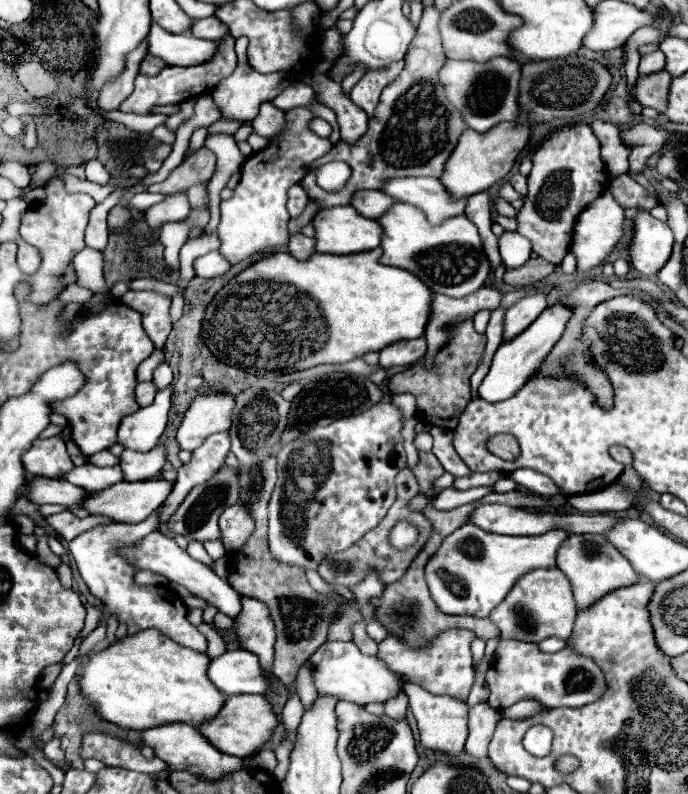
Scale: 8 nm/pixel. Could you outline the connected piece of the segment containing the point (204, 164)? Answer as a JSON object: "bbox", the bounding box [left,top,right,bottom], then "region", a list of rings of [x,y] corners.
{"bbox":[147,146,215,194],"region":[[[203,146],[199,152],[191,154],[191,158],[187,158],[181,166],[177,166],[167,180],[147,186],[147,192],[171,194],[177,190],[189,190],[193,184],[209,180],[213,170],[215,170],[215,158],[211,158],[211,150]]]}

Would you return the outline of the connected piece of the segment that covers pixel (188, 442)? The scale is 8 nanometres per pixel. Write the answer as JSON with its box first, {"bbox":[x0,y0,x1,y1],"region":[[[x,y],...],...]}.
{"bbox":[177,392,235,450],"region":[[[223,392],[199,394],[183,414],[183,422],[177,430],[177,442],[181,450],[195,450],[203,440],[215,432],[227,432],[233,422],[235,396]]]}

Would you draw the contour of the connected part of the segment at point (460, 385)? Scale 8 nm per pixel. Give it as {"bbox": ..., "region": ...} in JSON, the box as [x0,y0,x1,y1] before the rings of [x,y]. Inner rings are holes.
{"bbox":[389,320,479,430],"region":[[[469,320],[457,324],[455,328],[451,328],[449,334],[449,342],[437,352],[435,360],[433,360],[433,368],[427,370],[427,366],[423,362],[413,364],[411,368],[397,372],[389,378],[389,392],[395,394],[403,394],[409,392],[417,398],[417,412],[425,414],[425,420],[431,422],[433,426],[439,428],[449,428],[453,430],[457,426],[459,414],[465,410],[467,402],[471,400],[471,392],[469,392],[469,378],[475,372],[479,360],[477,360],[477,346],[469,344]]]}

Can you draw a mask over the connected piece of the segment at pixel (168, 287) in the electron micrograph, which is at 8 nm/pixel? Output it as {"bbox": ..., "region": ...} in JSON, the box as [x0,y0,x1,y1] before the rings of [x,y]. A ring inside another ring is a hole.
{"bbox":[130,278,184,298],"region":[[[137,278],[130,282],[131,290],[155,290],[169,298],[173,298],[176,294],[183,296],[184,292],[176,285],[170,284],[164,280],[157,278]]]}

